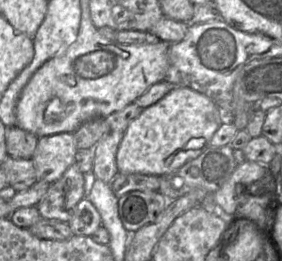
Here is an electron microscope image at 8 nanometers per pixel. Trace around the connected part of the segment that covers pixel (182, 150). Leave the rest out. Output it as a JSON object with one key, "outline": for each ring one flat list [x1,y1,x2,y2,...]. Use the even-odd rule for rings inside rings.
{"outline":[[175,87,129,124,116,153,118,173,155,176,173,173,210,147,211,138,221,124,220,111,211,98,188,87]]}

